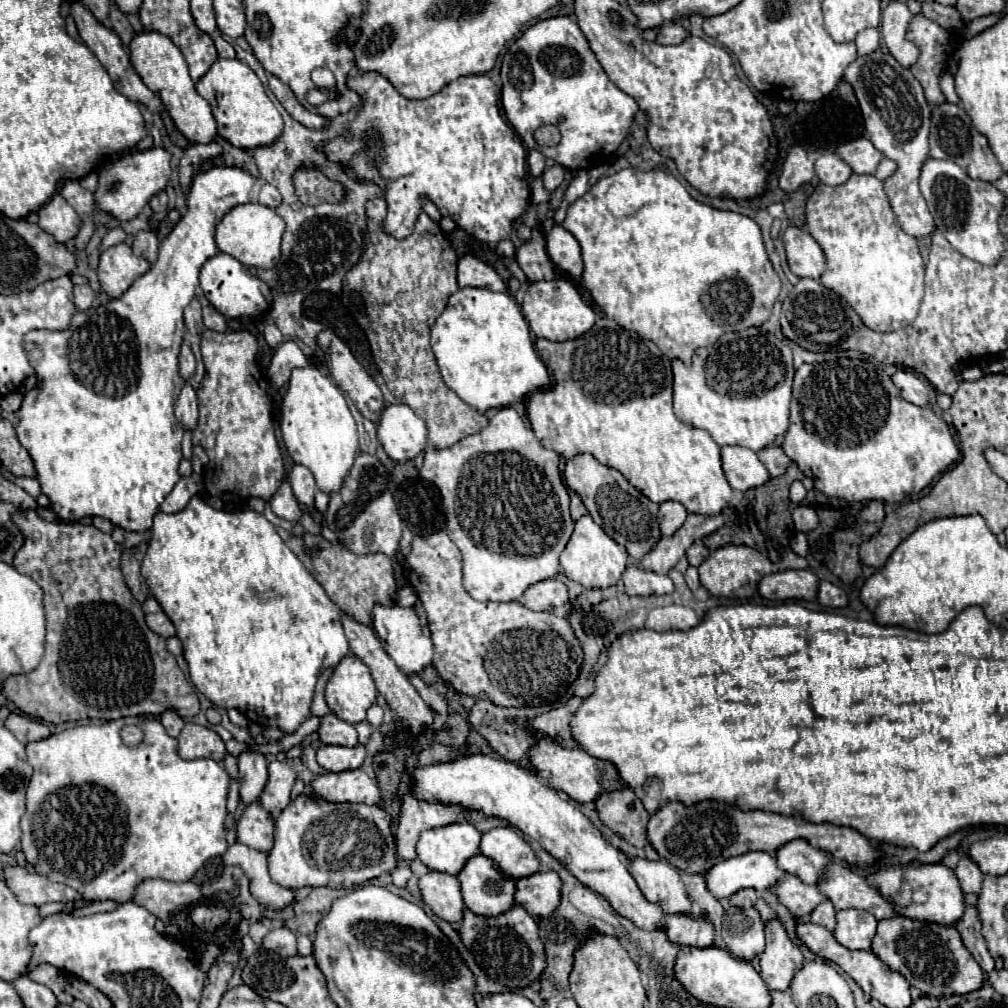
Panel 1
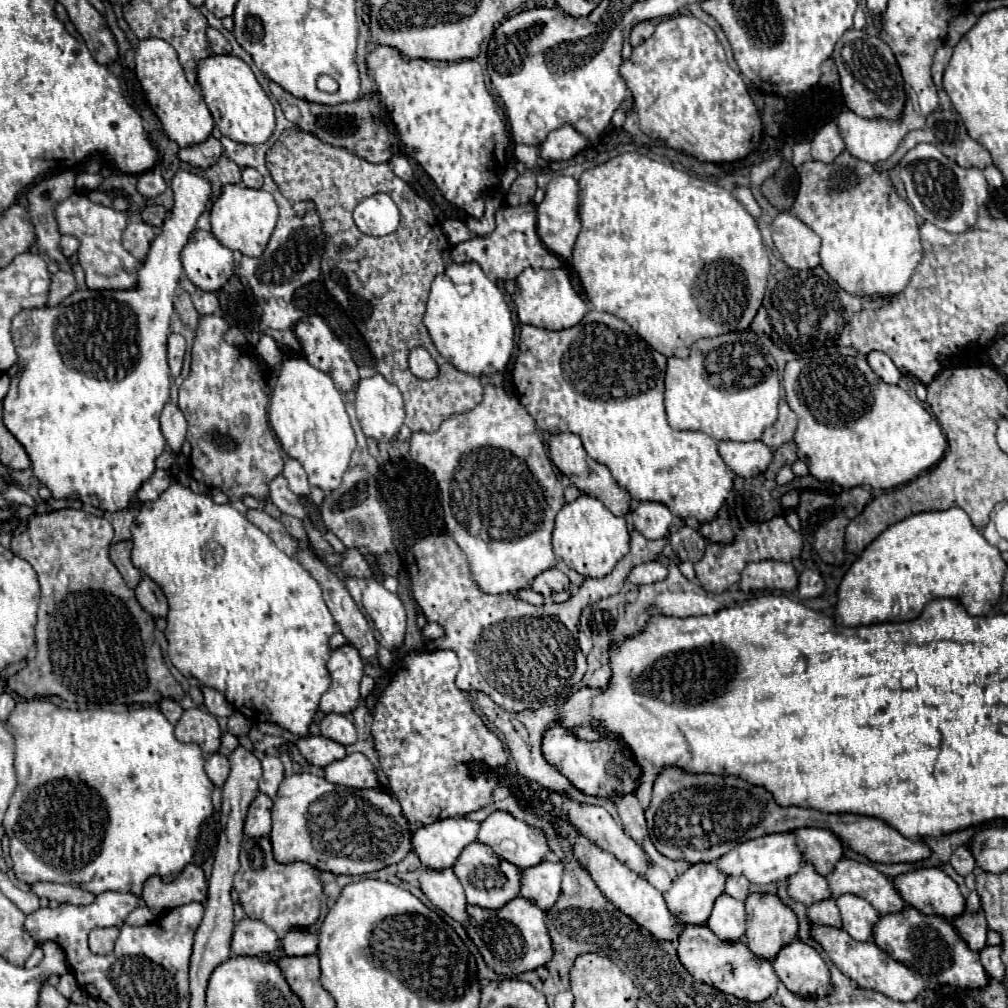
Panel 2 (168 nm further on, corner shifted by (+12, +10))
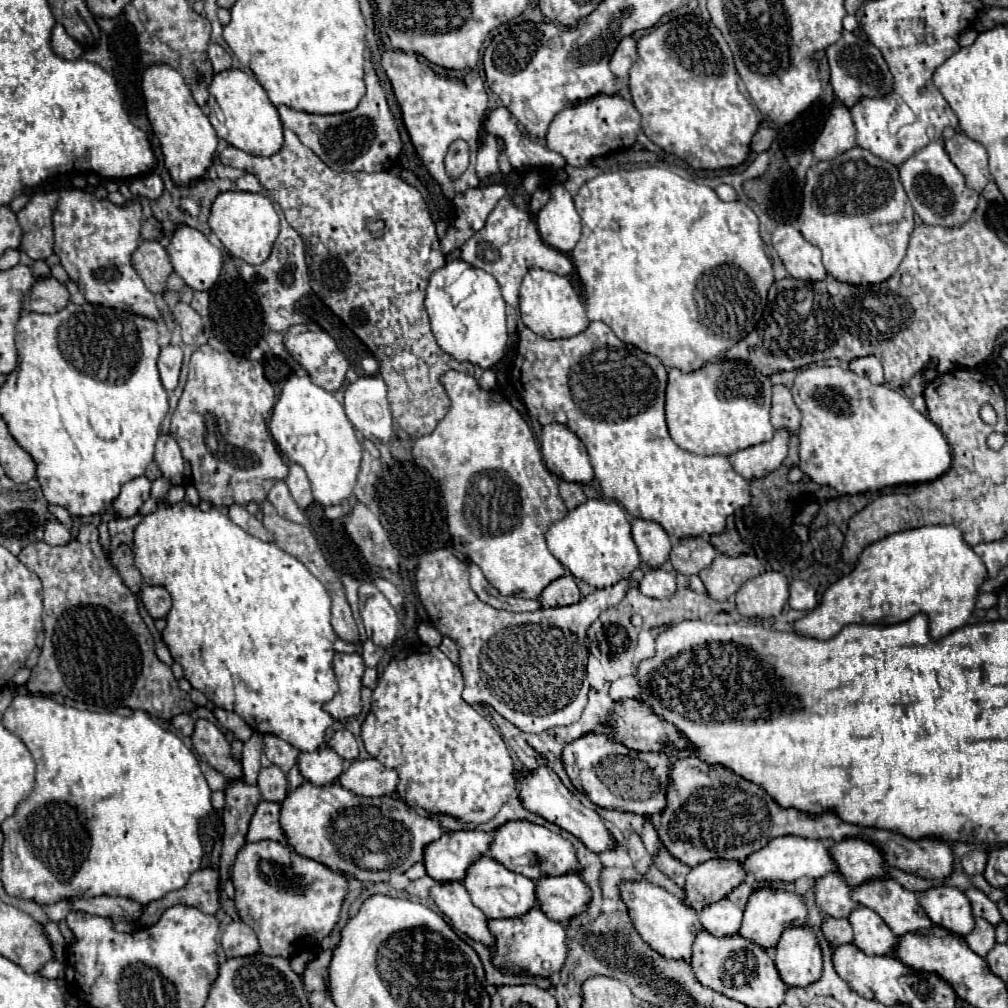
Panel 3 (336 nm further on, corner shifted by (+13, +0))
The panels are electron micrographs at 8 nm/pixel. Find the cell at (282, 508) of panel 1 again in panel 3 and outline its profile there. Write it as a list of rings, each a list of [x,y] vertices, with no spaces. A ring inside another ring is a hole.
[[[282,480],[276,482],[274,488],[268,492],[268,500],[274,504],[274,508],[276,508],[276,512],[280,516],[284,516],[284,518],[288,518],[292,522],[298,522],[298,524],[306,524],[308,522],[306,516],[304,516],[304,512],[294,502],[294,498],[292,498],[286,482],[282,482]]]

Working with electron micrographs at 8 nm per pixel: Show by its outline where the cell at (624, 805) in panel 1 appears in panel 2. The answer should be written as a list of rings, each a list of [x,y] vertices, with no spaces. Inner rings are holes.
[[[635,794],[615,796],[615,806],[617,806],[617,814],[619,814],[621,822],[623,822],[625,832],[627,832],[637,844],[641,844],[643,838],[647,836],[647,824],[645,824],[643,808],[641,808],[639,800],[635,798]]]

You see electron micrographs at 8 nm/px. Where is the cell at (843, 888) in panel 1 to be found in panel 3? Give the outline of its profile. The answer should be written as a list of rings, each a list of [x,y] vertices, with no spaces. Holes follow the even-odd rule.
[[[872,880],[872,882],[866,882],[858,888],[854,888],[852,892],[852,898],[862,904],[862,906],[868,906],[872,908],[888,926],[890,930],[894,932],[894,936],[904,936],[908,932],[918,932],[918,930],[926,930],[932,926],[932,920],[928,918],[928,914],[924,912],[924,908],[920,906],[920,900],[918,900],[918,894],[912,892],[912,890],[906,890],[902,888],[896,880]]]

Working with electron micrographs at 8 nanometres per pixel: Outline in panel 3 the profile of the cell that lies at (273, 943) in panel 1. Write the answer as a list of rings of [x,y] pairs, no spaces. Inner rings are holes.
[[[230,922],[220,936],[220,946],[226,954],[226,958],[238,958],[238,956],[250,956],[260,950],[258,938],[250,926],[244,922]]]

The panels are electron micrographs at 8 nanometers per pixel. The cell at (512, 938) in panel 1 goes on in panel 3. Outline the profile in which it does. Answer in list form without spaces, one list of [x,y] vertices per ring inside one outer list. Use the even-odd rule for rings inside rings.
[[[538,906],[526,912],[520,918],[506,920],[490,920],[490,932],[496,938],[496,946],[492,948],[492,962],[506,972],[528,972],[532,976],[552,976],[558,972],[566,960],[566,928],[560,922],[550,920]],[[542,962],[550,962],[550,970],[542,968]]]

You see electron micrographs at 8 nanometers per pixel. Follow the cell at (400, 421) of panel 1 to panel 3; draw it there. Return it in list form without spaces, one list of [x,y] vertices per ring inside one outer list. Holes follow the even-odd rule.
[[[362,376],[348,384],[344,410],[364,438],[390,442],[392,412],[386,398],[386,384],[380,376]]]

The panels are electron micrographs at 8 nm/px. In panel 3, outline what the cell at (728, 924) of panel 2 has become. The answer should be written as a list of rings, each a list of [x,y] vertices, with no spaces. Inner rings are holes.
[[[722,898],[710,906],[704,906],[700,912],[702,928],[714,936],[732,936],[740,930],[742,910],[734,906],[728,898]]]

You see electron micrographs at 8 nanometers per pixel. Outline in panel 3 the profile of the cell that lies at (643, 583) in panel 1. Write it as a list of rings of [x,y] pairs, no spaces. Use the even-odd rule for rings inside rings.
[[[662,568],[648,570],[640,580],[640,592],[650,598],[672,598],[676,592],[676,576]]]

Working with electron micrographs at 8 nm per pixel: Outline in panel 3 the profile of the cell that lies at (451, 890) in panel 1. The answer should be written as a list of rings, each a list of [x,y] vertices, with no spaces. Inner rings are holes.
[[[462,882],[436,884],[430,890],[430,898],[436,902],[438,910],[450,918],[454,928],[476,942],[494,946],[494,936],[488,930],[488,918],[480,908],[472,904]]]

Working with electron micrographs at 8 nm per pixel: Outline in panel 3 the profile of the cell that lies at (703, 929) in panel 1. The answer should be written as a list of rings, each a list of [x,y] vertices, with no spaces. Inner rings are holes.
[[[702,862],[686,878],[686,902],[694,910],[718,902],[746,880],[742,862]]]

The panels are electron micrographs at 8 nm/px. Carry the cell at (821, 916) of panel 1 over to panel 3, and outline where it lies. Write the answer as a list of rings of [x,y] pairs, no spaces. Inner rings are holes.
[[[826,916],[822,932],[824,932],[824,936],[826,936],[826,940],[830,942],[832,948],[842,946],[842,944],[850,944],[854,940],[854,932],[852,932],[852,926],[850,926],[848,918]]]

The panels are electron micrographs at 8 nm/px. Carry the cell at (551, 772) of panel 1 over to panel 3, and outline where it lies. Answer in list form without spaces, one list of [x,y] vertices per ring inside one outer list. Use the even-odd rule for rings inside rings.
[[[586,734],[566,744],[562,760],[572,784],[600,808],[632,812],[646,818],[666,808],[672,764],[664,752],[636,752],[616,742],[610,734]]]

